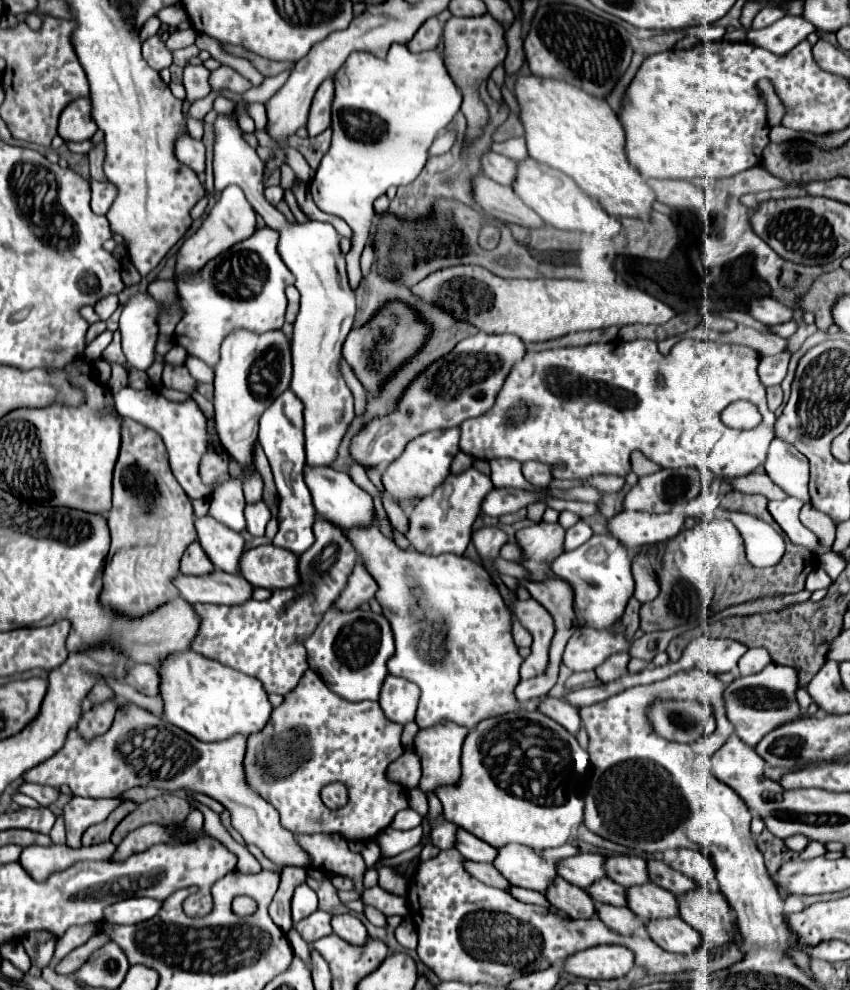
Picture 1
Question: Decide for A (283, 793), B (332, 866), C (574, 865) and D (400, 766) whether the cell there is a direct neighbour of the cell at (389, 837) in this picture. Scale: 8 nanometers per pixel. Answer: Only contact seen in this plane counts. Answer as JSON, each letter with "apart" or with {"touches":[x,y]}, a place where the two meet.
{"A":{"touches":[381,831]},"B":"apart","C":"apart","D":"apart"}

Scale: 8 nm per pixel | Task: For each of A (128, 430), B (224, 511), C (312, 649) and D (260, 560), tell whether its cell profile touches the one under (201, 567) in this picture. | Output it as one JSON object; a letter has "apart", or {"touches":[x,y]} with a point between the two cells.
{"A":{"touches":[184,555]},"B":"apart","C":"apart","D":"apart"}

